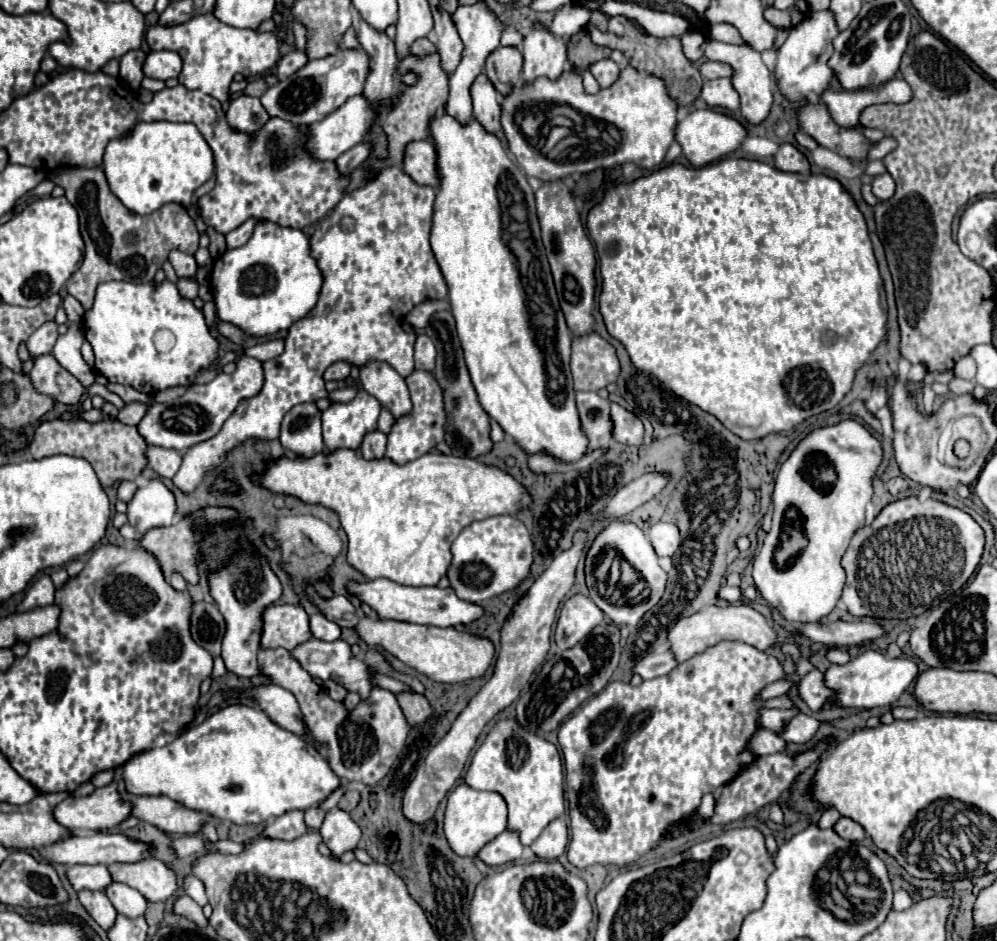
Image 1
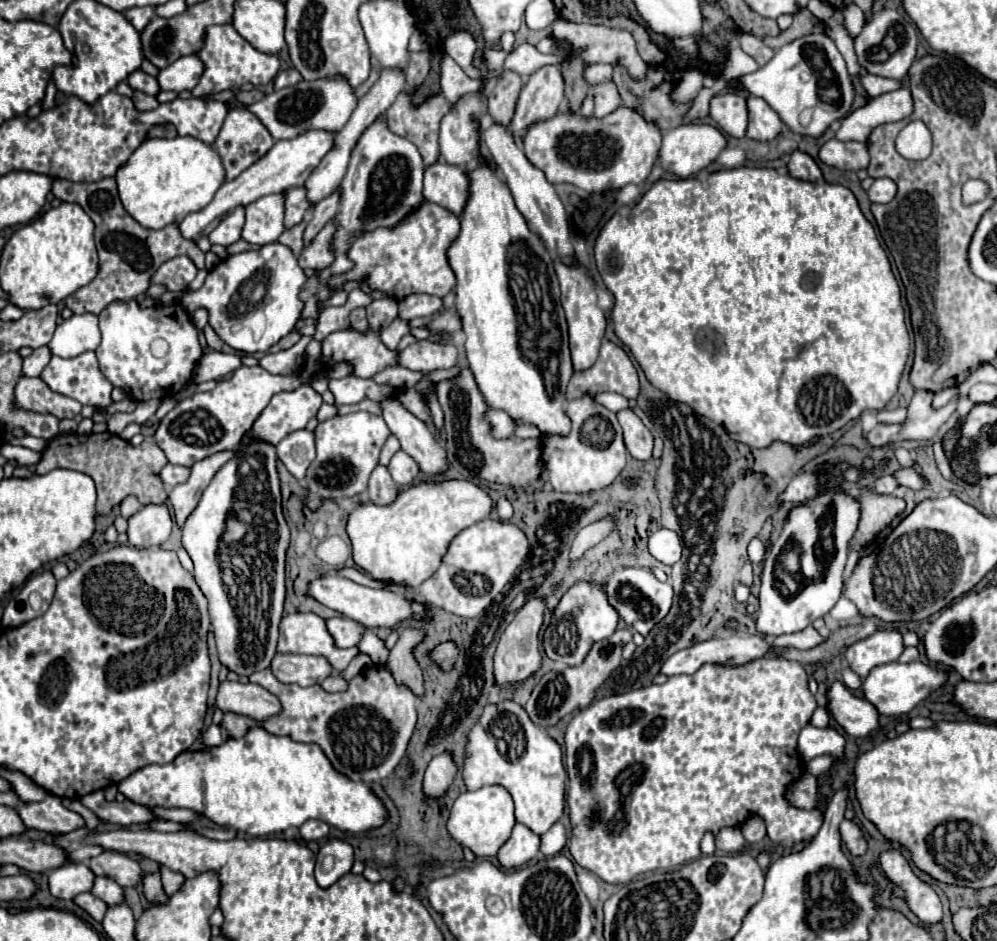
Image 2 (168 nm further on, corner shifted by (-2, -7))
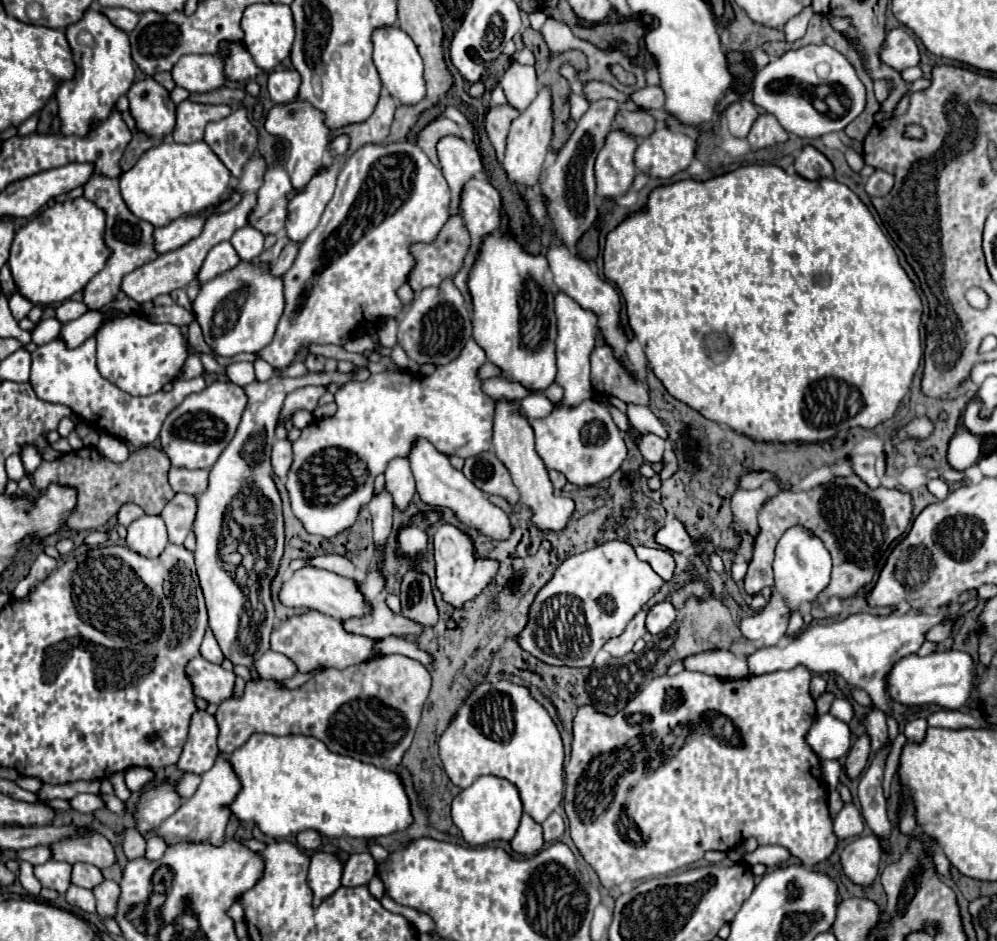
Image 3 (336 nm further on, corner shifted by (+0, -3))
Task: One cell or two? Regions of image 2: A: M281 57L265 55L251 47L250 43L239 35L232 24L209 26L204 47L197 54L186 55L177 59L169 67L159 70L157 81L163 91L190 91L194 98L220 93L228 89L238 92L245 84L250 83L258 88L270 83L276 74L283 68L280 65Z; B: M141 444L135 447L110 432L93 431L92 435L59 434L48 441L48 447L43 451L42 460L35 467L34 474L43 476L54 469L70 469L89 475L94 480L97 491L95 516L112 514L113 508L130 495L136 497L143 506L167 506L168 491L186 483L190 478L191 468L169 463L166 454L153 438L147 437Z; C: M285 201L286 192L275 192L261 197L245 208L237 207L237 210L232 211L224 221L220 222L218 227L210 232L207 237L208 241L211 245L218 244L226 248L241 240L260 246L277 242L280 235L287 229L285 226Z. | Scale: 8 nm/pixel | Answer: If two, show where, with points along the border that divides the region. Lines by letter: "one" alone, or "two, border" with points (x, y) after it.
A: two, border (197, 53), (197, 56), (204, 65), (204, 70), (197, 85), (190, 91)
B: two, border (168, 461), (159, 473), (162, 484), (167, 491)
C: two, border (245, 208), (244, 223), (240, 233), (241, 239)

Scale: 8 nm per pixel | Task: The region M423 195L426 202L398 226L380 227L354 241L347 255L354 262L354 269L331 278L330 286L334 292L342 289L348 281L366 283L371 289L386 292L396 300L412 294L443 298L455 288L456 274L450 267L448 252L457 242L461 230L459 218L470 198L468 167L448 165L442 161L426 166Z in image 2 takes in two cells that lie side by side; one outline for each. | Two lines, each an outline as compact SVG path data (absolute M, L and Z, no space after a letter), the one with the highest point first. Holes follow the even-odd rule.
M442 161L426 166L423 195L427 201L444 207L460 218L470 198L468 167L448 165Z
M426 200L398 226L380 227L358 237L347 255L354 262L354 269L332 277L330 286L338 292L348 281L353 281L366 283L371 289L386 292L396 300L412 294L443 298L456 286L448 252L457 242L460 230L461 220L454 213Z

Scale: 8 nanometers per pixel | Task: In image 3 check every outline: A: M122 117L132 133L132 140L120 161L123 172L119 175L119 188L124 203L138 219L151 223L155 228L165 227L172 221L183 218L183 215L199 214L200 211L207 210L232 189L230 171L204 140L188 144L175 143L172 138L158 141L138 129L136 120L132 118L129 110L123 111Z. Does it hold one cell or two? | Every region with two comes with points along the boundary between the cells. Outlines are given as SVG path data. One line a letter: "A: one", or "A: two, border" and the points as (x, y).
A: two, border (158, 141), (150, 146), (131, 167), (123, 172)

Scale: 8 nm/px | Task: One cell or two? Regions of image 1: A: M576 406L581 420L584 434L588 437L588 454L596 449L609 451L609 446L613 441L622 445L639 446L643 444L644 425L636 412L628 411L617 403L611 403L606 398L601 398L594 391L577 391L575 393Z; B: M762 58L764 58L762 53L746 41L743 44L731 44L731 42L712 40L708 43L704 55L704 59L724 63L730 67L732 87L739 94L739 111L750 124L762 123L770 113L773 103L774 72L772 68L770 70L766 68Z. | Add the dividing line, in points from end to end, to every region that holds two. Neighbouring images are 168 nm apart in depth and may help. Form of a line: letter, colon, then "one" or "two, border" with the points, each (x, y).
A: two, border (611, 403), (609, 406), (609, 418), (612, 426), (611, 435), (613, 440)
B: one

